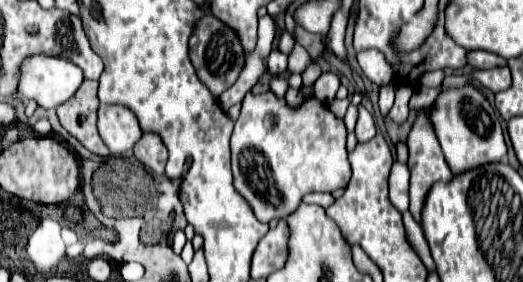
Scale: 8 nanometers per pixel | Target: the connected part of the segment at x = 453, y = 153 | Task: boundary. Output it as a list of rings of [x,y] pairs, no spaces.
[[[473,85],[443,91],[433,103],[431,121],[453,175],[471,171],[471,167],[481,167],[487,163],[499,163],[507,159],[507,145],[497,111]]]

